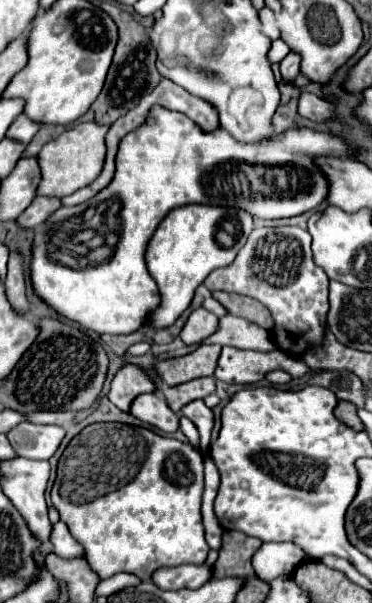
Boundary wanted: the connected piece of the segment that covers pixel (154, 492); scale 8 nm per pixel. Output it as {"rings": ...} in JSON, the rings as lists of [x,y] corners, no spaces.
{"rings":[[[95,422],[83,428],[69,442],[63,456],[59,458],[51,502],[59,510],[61,520],[65,520],[65,524],[69,526],[73,538],[83,546],[89,566],[101,578],[109,578],[119,572],[129,572],[139,576],[141,580],[149,580],[151,572],[161,566],[199,566],[205,562],[209,546],[205,542],[205,528],[201,520],[201,494],[203,456],[191,442],[165,438],[141,426],[129,426],[119,422]]]}

